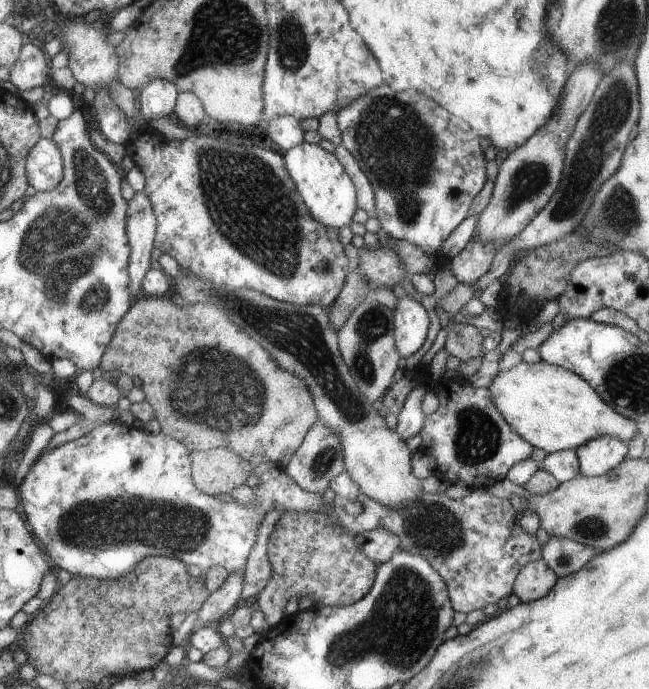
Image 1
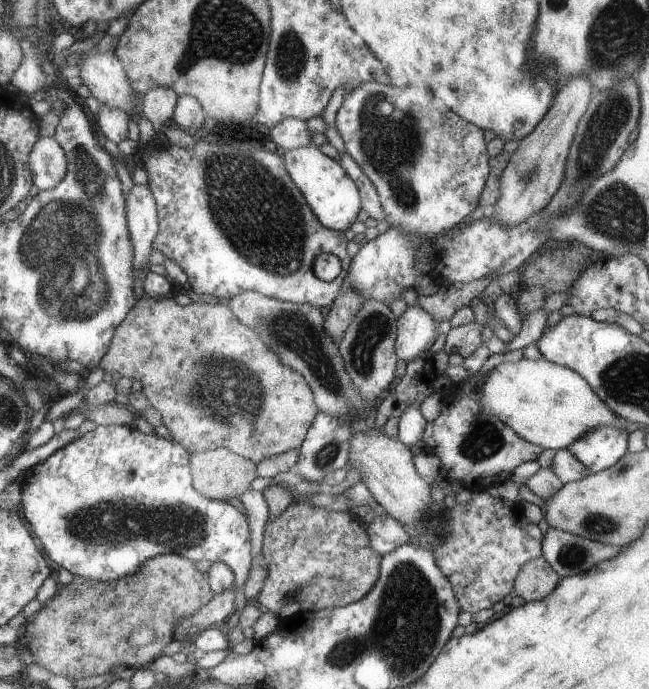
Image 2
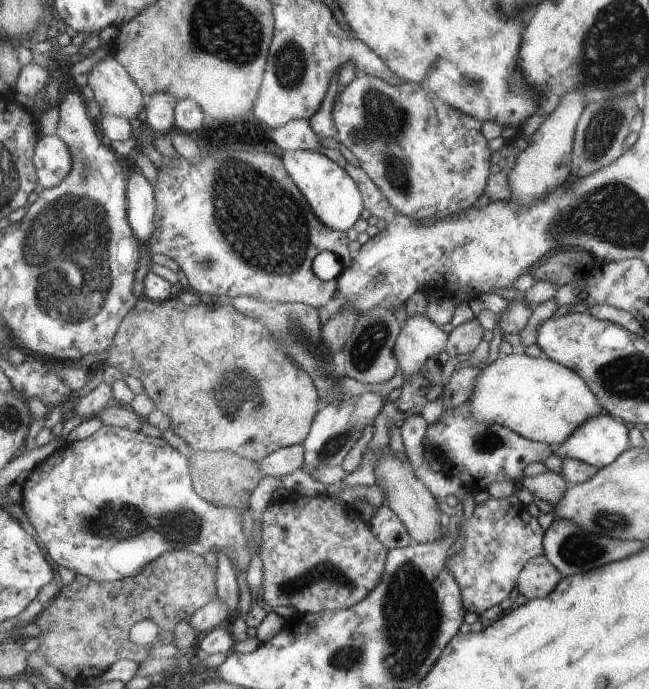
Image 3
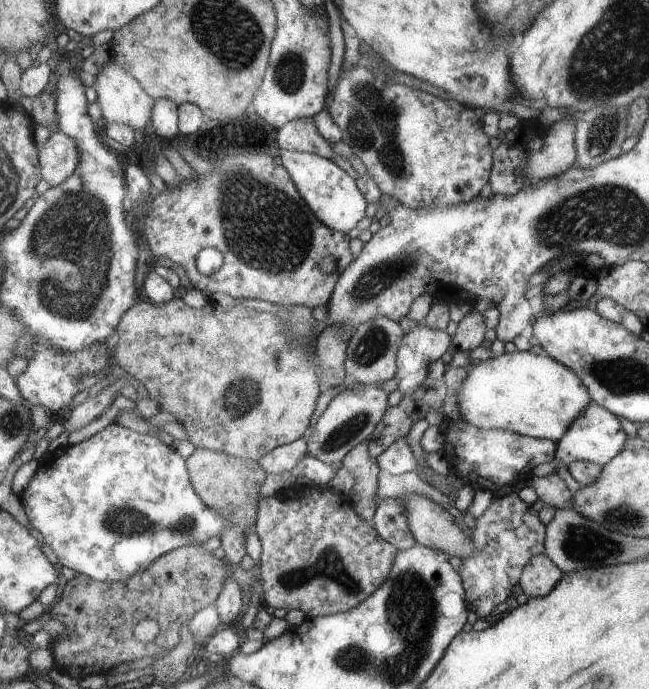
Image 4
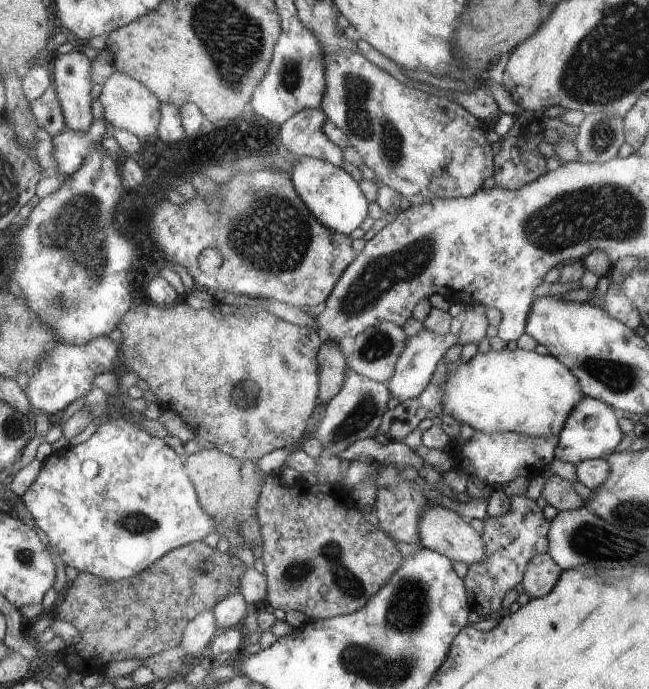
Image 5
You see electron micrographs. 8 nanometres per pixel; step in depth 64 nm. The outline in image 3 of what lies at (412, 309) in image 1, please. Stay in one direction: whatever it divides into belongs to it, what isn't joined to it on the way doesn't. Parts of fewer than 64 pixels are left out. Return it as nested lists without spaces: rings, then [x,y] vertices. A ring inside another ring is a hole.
[[[429,316],[409,318],[395,346],[403,378],[407,382],[417,378],[431,358],[437,358],[449,348],[449,340],[449,334],[445,334]]]

